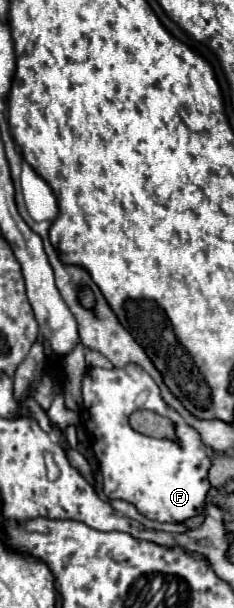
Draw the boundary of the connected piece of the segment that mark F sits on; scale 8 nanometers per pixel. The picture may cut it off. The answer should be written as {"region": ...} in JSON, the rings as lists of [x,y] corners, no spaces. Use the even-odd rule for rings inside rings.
{"region":[[[134,363],[120,369],[90,369],[84,375],[82,393],[84,425],[94,443],[92,449],[100,465],[104,495],[132,503],[146,519],[160,523],[184,523],[200,515],[210,491],[208,469],[212,457],[208,455],[208,447],[200,441],[200,435],[162,401],[152,377]],[[138,409],[150,409],[168,417],[174,423],[176,441],[152,439],[134,431],[128,417]]]}

